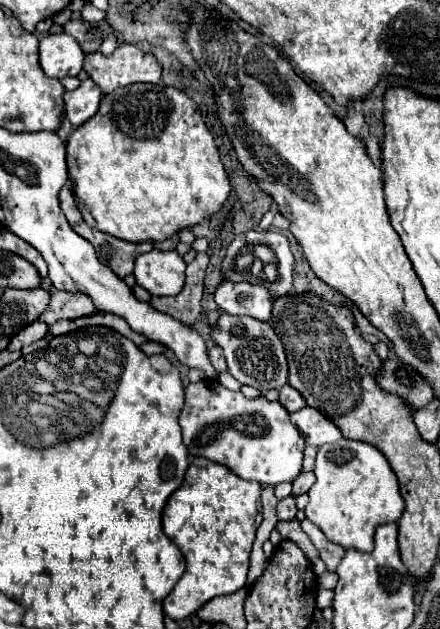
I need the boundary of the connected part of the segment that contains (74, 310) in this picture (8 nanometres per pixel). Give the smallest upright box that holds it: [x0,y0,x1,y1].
[42,287,98,325]

